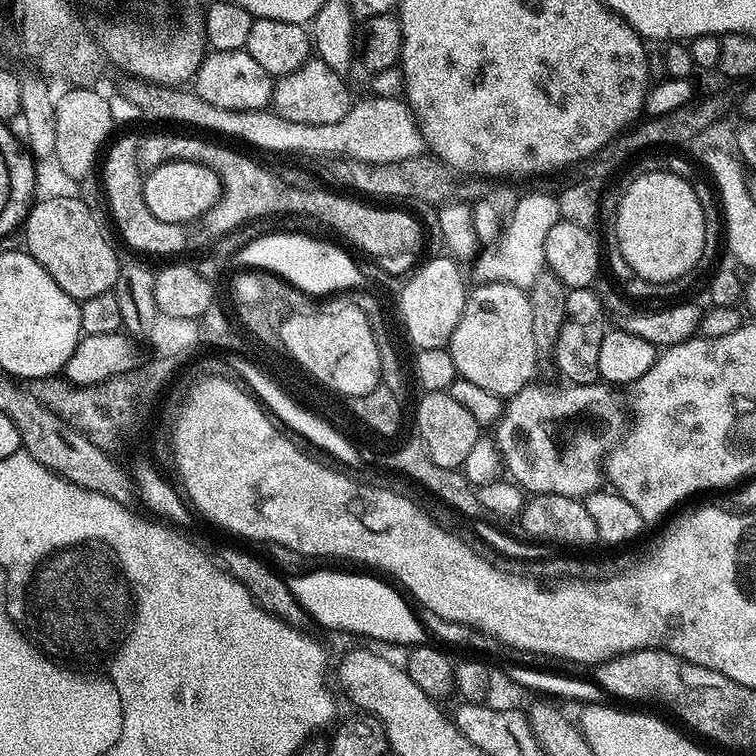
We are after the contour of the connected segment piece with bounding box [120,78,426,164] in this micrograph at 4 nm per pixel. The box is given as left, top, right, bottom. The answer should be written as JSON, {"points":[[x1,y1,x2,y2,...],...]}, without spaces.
{"points":[[124,78,120,92,125,102,137,108,148,120,169,120,172,124,193,124,196,128,209,128,212,132,229,132,264,152,301,152,304,156,348,157,367,164,389,164,421,155,426,148,420,139,416,117,403,99,378,98,368,94,365,100,357,99,347,114,338,118,338,122,303,124,284,120,271,110,231,112,210,106,210,102,184,86,165,86,151,84,148,80]]}

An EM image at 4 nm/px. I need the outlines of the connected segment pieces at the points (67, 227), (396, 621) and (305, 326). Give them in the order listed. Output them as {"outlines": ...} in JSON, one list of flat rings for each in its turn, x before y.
{"outlines":[[[78,196,50,198,49,201,35,201,28,209,28,219,22,225,25,244,23,247,28,255,34,257,42,266,42,270,46,270,46,274,50,274,50,278,54,278,54,282,58,282,58,286,62,286,62,290,66,290,66,294,70,294,78,302,94,298,94,294,113,291,120,273,121,257,116,257,111,242,104,237,96,218,97,213,87,209]],[[308,570,291,575,287,581,295,600,311,614,319,627,366,636,377,643,400,644,407,648,421,645,425,641,426,628,410,608,411,603,405,595,389,581,366,574]],[[344,306,334,309,333,312,315,312,315,310,297,312,281,319,279,327,284,352,292,360,296,359,318,383,341,392,341,397,361,396,378,386,381,380,379,346,375,342,375,333,371,330,371,324,362,310]]]}

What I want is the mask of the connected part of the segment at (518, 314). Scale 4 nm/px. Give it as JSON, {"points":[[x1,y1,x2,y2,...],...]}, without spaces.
{"points":[[503,282,481,283,474,288,468,292,468,301,464,304,462,318,458,318,458,326,454,326,448,353,454,358,456,371,463,379,482,386,482,390,490,390,490,394,511,398,533,383,532,375,538,369,530,298,525,289]]}

